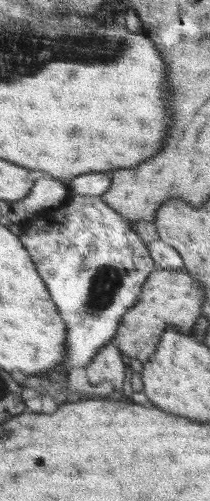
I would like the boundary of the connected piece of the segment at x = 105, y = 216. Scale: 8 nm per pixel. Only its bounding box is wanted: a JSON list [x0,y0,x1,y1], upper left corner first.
[18,193,154,370]

